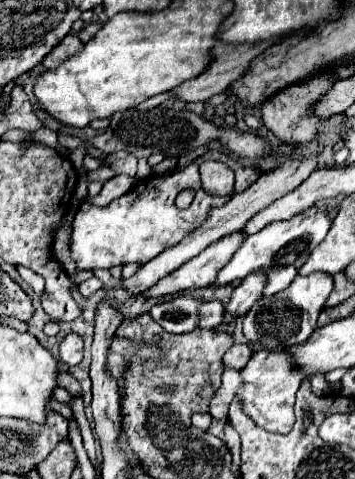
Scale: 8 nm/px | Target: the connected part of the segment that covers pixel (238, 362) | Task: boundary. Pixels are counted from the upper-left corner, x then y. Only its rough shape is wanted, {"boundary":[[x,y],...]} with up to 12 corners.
{"boundary":[[235,344],[223,356],[225,368],[241,370],[253,350],[249,344]]}

